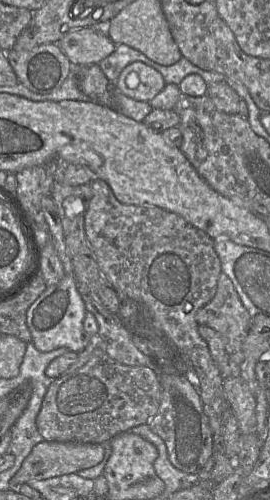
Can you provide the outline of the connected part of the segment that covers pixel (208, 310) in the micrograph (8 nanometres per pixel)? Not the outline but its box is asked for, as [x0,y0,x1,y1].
[195,273,252,366]

